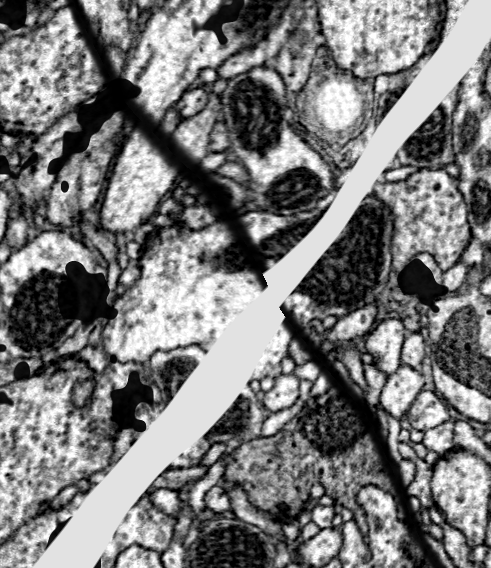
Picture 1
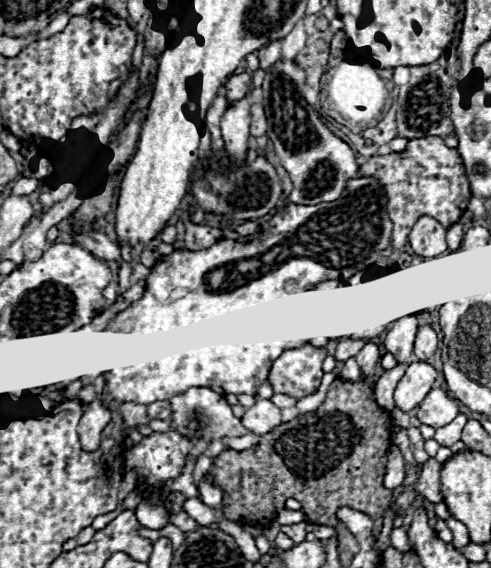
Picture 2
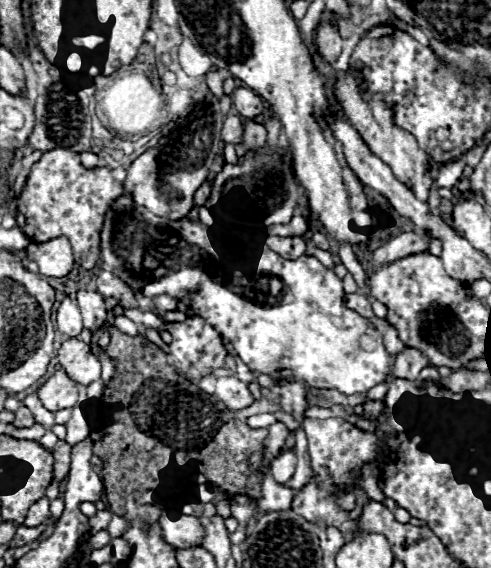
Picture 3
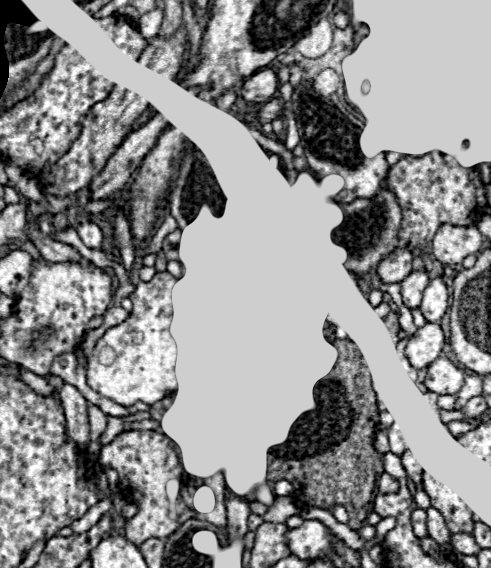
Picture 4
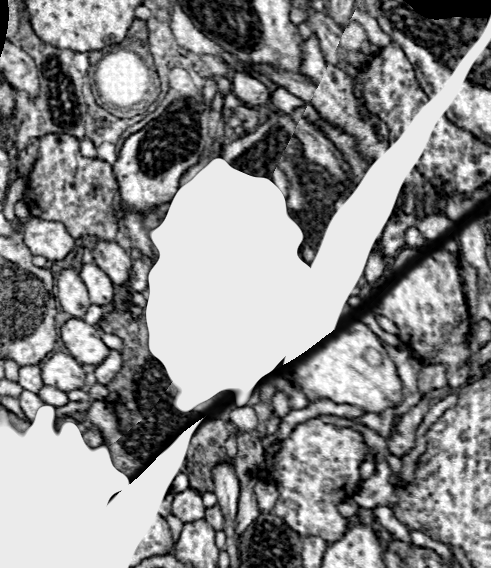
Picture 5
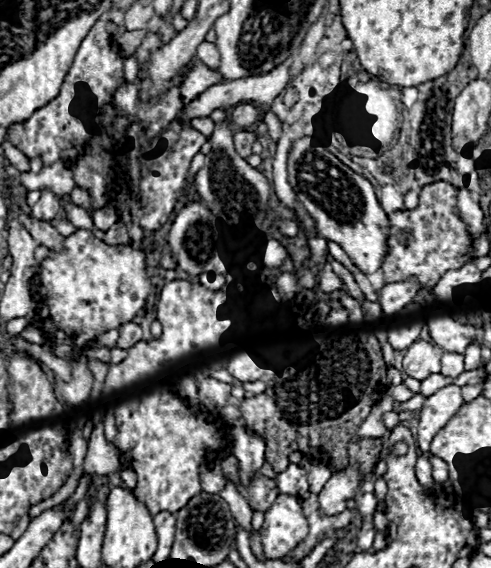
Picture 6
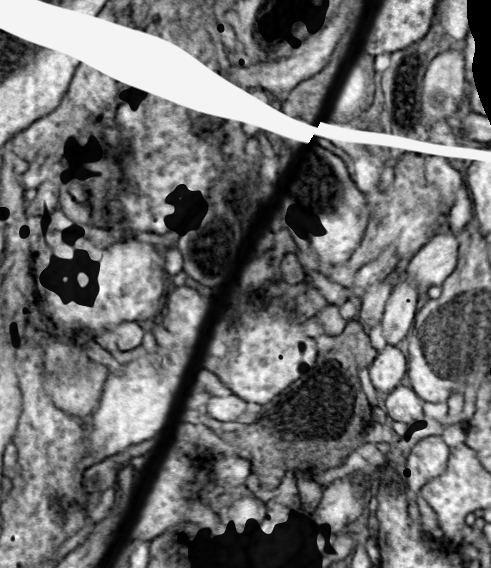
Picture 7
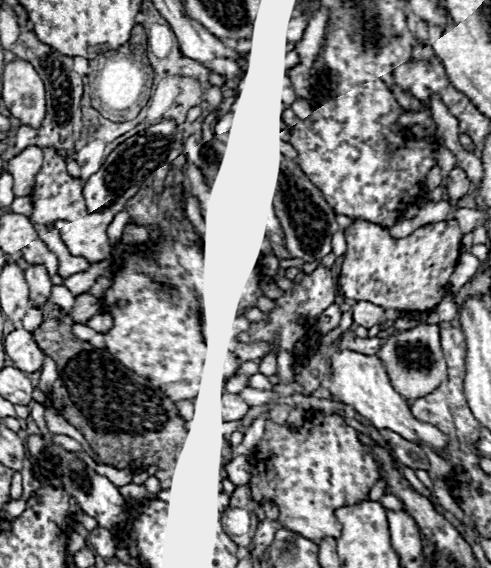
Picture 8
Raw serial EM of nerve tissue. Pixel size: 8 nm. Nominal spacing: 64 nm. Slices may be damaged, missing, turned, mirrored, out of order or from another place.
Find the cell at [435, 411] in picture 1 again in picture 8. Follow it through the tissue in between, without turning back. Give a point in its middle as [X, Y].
[11, 385]

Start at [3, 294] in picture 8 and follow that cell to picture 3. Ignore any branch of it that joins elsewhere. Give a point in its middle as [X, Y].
[69, 320]

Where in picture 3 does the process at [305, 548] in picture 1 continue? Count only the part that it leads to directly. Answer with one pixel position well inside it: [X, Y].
[179, 530]

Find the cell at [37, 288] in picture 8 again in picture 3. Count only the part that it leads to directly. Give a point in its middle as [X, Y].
[91, 305]

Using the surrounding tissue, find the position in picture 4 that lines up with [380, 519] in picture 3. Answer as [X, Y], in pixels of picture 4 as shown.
[100, 528]

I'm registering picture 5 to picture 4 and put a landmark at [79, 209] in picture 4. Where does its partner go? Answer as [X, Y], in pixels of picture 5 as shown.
[418, 237]

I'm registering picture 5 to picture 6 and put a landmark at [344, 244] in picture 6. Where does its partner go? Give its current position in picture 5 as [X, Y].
[152, 202]

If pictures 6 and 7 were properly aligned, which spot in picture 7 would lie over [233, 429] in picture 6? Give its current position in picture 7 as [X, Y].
[212, 461]

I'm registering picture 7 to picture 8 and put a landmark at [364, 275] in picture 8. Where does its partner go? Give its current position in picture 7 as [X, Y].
[135, 293]

